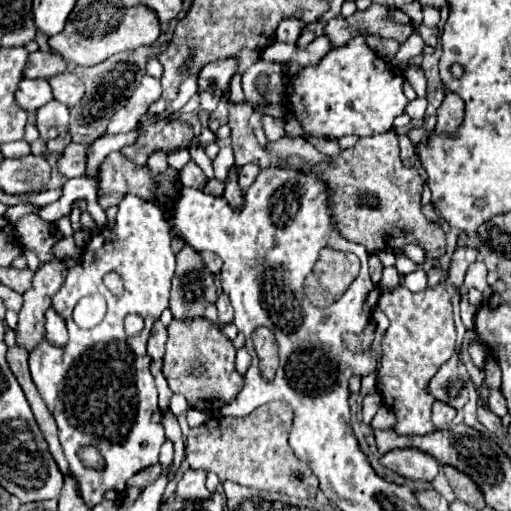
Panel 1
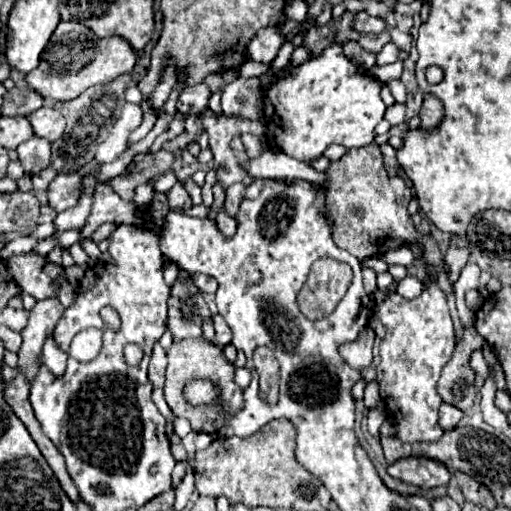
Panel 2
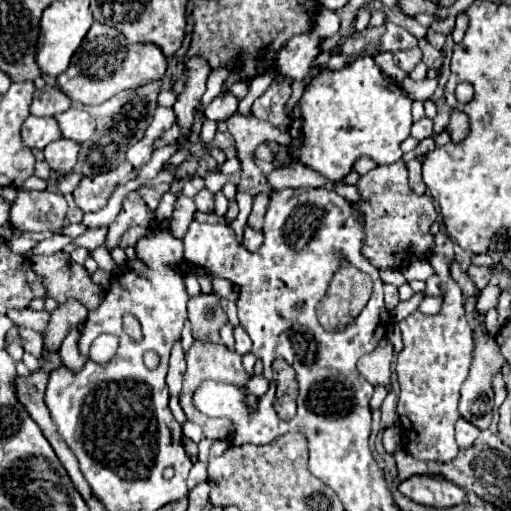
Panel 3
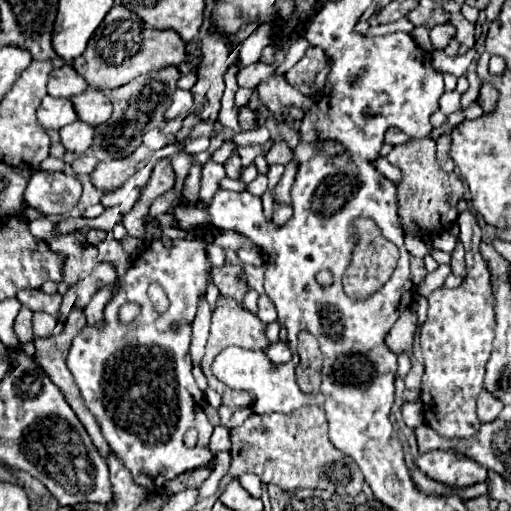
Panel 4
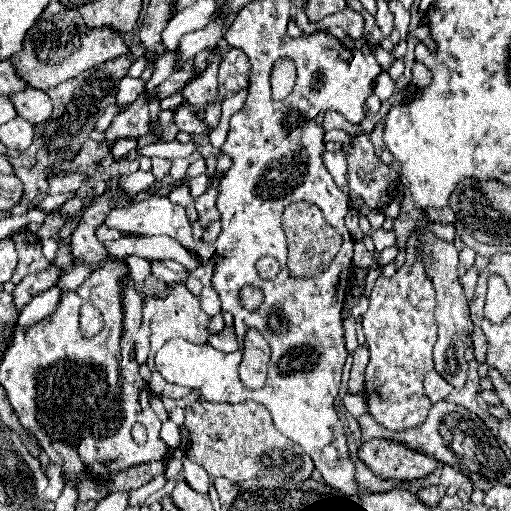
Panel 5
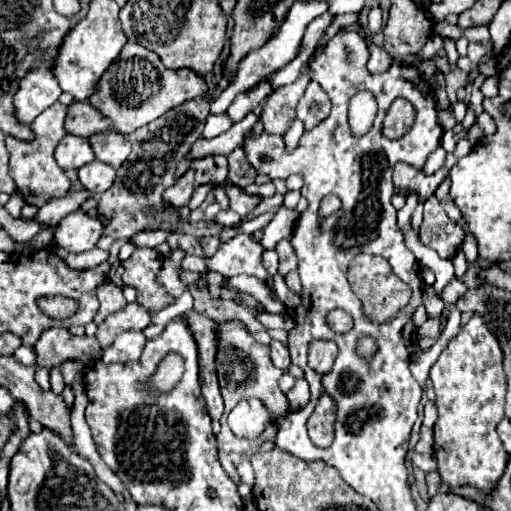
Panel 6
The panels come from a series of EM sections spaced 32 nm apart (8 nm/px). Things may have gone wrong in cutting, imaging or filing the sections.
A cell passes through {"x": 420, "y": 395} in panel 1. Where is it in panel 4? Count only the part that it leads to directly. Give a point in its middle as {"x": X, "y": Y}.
{"x": 458, "y": 340}

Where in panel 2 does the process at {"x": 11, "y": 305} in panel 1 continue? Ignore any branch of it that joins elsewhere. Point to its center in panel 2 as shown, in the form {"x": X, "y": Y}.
{"x": 12, "y": 340}

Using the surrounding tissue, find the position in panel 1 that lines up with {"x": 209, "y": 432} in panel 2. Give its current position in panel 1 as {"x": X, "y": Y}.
{"x": 202, "y": 408}

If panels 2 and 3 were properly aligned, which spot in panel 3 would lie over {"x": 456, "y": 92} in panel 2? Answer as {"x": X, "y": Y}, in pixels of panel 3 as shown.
{"x": 486, "y": 111}

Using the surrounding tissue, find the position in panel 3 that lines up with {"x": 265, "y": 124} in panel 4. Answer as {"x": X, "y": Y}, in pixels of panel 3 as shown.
{"x": 234, "y": 155}

